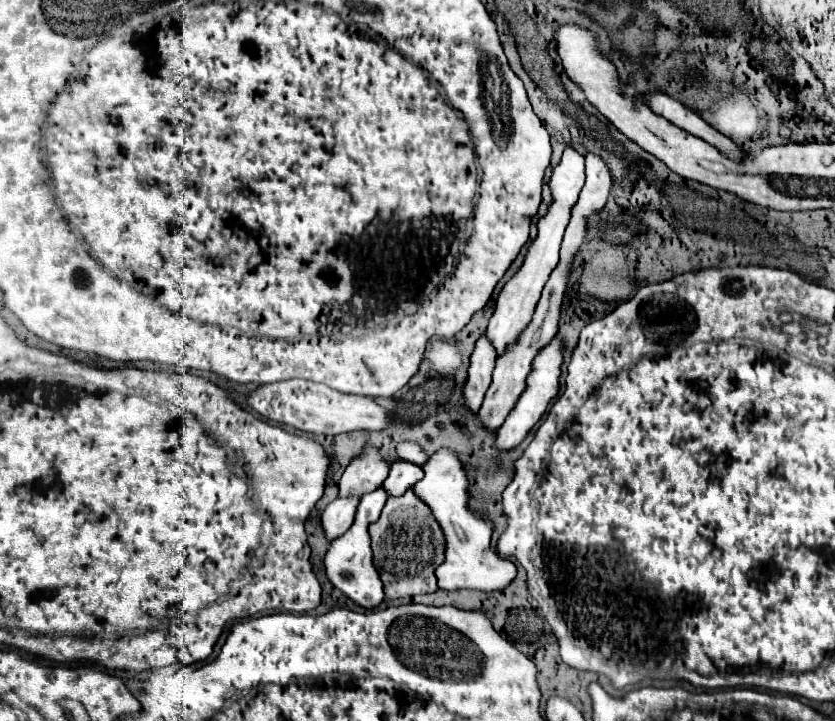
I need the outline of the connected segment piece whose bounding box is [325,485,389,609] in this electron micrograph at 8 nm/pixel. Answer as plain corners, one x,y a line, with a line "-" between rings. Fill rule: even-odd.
377,487
371,493
361,495
361,503
357,507
357,515
353,525
337,539
333,539
333,543
329,545
327,553
325,553
325,567
327,567
327,577
329,581
341,589
351,601
355,601
357,605
365,607
365,609
373,609
379,607
381,601
385,599
385,591
383,591
383,581
377,573
377,569
373,567
373,551
371,551
371,537
367,527
379,519
381,509
385,505
385,501
389,499
387,491
381,487

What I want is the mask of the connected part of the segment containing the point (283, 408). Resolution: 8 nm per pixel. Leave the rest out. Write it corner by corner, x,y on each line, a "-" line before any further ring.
289,379
281,383
263,385
247,397
247,403
263,417
277,423
291,425
311,435
339,435
339,433
347,433
355,429
381,431
393,423
393,415
369,397
347,395
347,393
329,389
327,385
307,383
301,379

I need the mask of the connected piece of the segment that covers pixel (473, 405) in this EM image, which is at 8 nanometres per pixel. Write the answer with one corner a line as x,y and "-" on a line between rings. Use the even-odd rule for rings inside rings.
483,333
475,343
475,351
471,353
469,379
467,379
467,385
463,389
469,411
479,411
483,397
489,389
489,383
491,383
495,359
497,359
497,351
495,351
493,343
489,341
489,337

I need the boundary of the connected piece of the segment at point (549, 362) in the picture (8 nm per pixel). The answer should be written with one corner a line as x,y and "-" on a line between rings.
555,335
543,349
539,349
539,353
535,355
533,363
531,363
531,373
527,375
527,385
525,391
521,393
521,397
517,399
515,407
511,409
511,413
507,415
505,423
499,427
499,437
497,443
501,443
501,447
505,447
505,451
509,451
509,447
517,447
525,435
531,431
531,427
541,419
541,415
545,413
545,409
549,407
551,399
557,397
559,393
559,377
561,377
561,365
563,365
563,353
565,353
565,339

